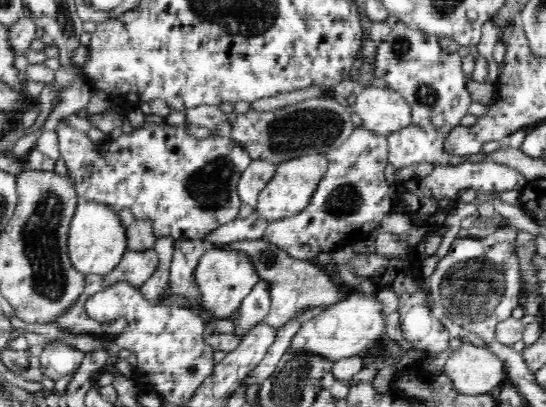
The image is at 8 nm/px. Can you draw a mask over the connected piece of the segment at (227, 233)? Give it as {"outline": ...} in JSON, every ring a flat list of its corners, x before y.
{"outline":[[254,211,245,219,238,217,226,225,220,225,218,229,210,231,204,237,204,242,212,249,221,249,233,241,260,239,263,237,267,225,268,221]]}

